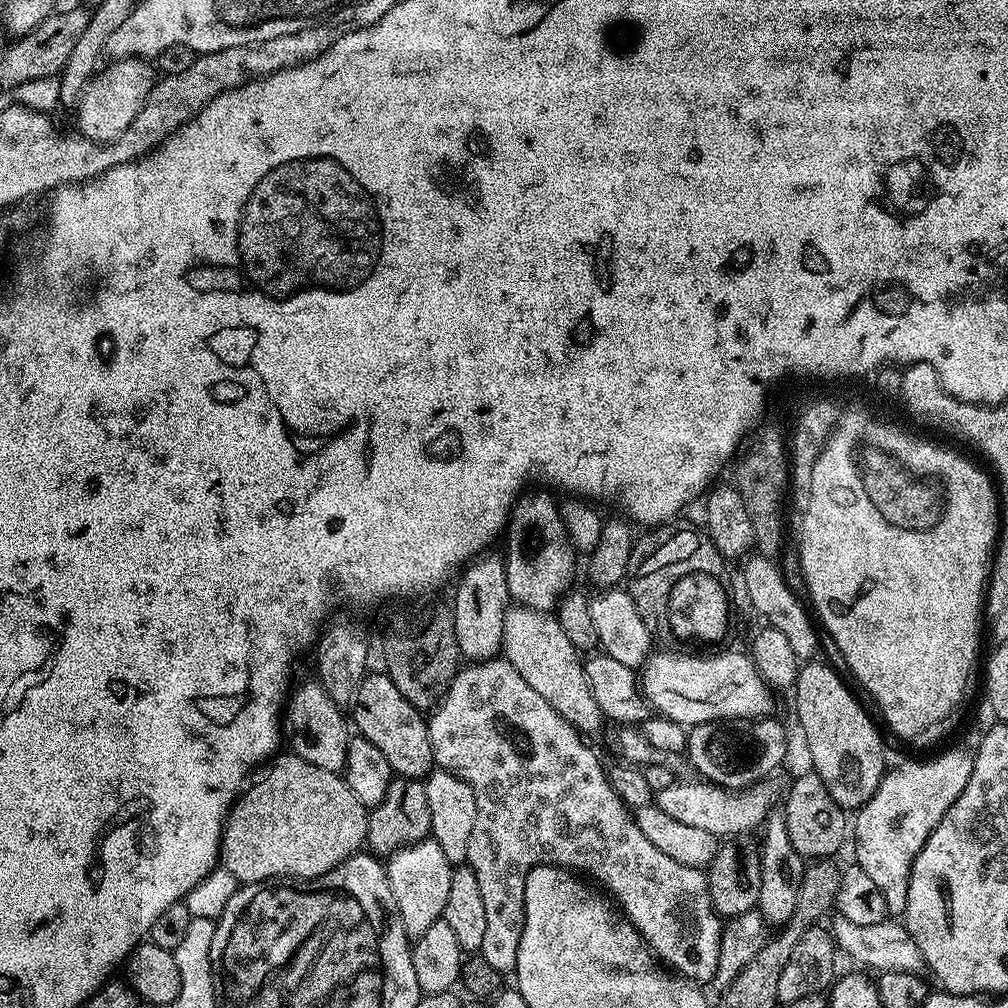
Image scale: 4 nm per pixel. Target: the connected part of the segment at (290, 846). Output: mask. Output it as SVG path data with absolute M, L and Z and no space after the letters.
M291 754L279 756L263 769L264 776L253 779L241 791L224 822L219 863L240 884L257 884L273 878L316 880L361 851L368 838L369 809L354 798L354 790L350 790L343 775L322 770L322 766L310 766L310 762Z

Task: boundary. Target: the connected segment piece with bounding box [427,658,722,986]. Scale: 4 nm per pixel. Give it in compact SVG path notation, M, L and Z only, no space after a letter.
M493 658L472 662L461 667L457 671L456 677L453 678L451 686L448 687L444 699L436 705L434 711L427 717L427 722L433 761L443 771L464 780L470 786L470 790L474 790L476 813L474 814L474 830L470 833L470 850L468 851L466 864L467 867L474 869L478 874L478 890L482 890L482 902L486 910L486 931L482 937L482 946L478 954L483 960L490 962L490 966L494 966L496 972L512 974L516 971L518 942L522 938L522 926L524 925L524 887L530 870L537 868L540 864L555 864L569 870L575 870L580 874L596 872L597 882L595 881L595 883L597 885L605 884L605 886L600 886L606 889L607 895L615 901L630 923L640 931L640 937L645 940L653 953L671 971L685 976L687 980L695 980L701 986L707 985L707 980L709 982L715 981L718 962L720 961L722 917L716 913L710 902L707 875L699 868L691 868L682 862L674 862L674 858L662 854L662 850L658 850L658 846L653 846L646 839L646 834L642 834L642 830L638 830L633 813L620 801L618 794L614 794L614 786L610 786L605 765L600 765L595 750L590 745L584 744L585 737L576 731L574 725L566 722L566 718L562 718L558 714L558 710L554 710L554 706L550 706L550 702L546 702L546 698L542 698L542 694L533 690L527 684L526 678L522 678L522 674L518 674L518 670L514 670L514 666L510 666L508 660Z

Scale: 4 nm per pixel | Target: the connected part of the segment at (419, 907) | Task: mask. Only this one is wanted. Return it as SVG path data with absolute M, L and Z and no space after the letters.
M431 838L399 848L387 857L388 885L394 894L396 909L400 911L402 926L408 937L426 934L426 929L434 926L434 922L443 917L446 894L450 894L453 867L446 854L442 854L442 846L438 846L438 842Z

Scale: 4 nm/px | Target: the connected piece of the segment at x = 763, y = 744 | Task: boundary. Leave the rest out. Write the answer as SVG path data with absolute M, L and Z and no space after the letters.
M776 718L712 720L689 731L687 756L707 783L727 790L746 789L767 781L767 776L787 758L788 732Z

